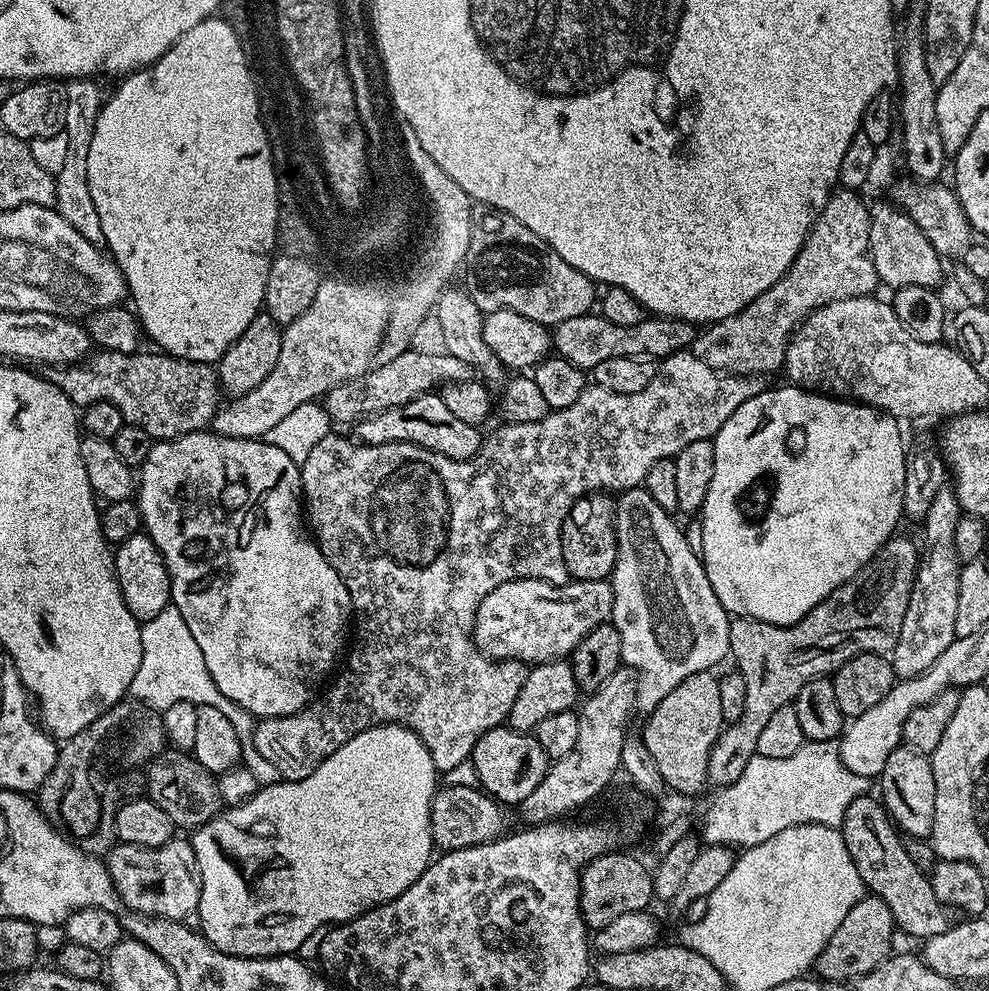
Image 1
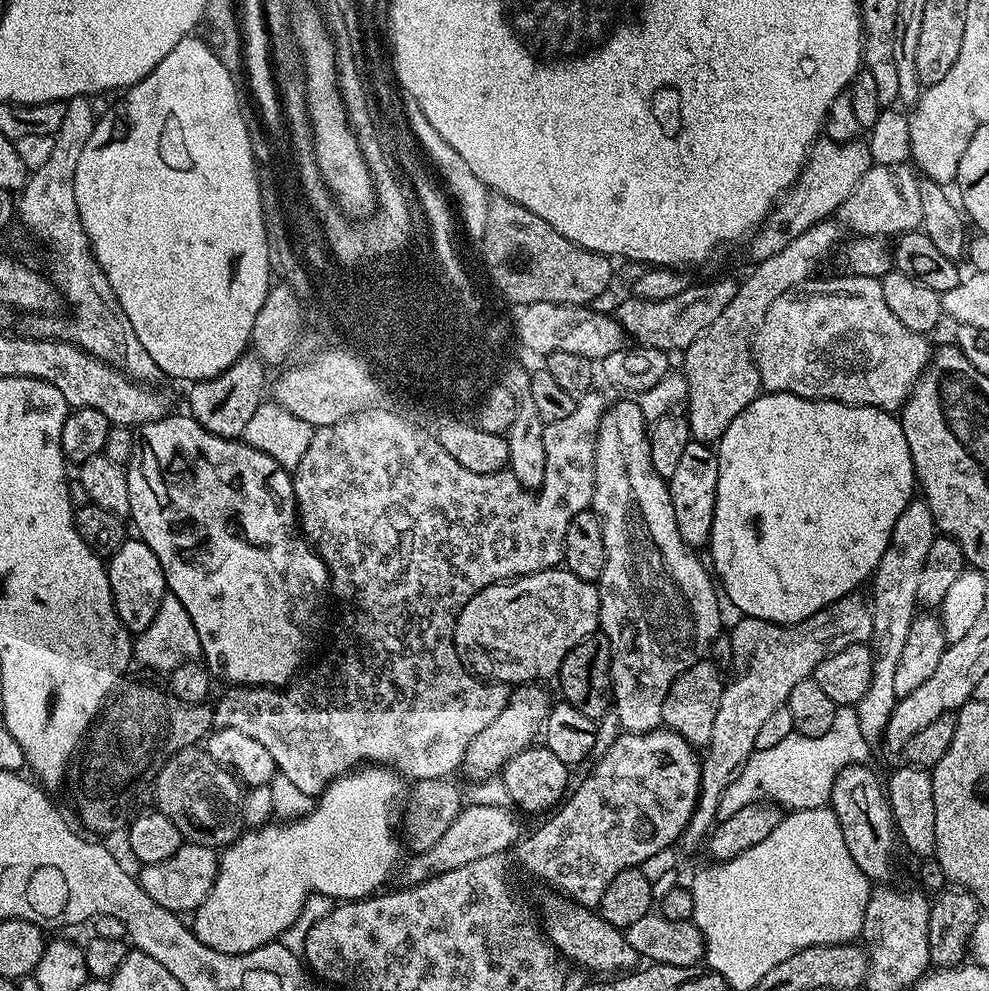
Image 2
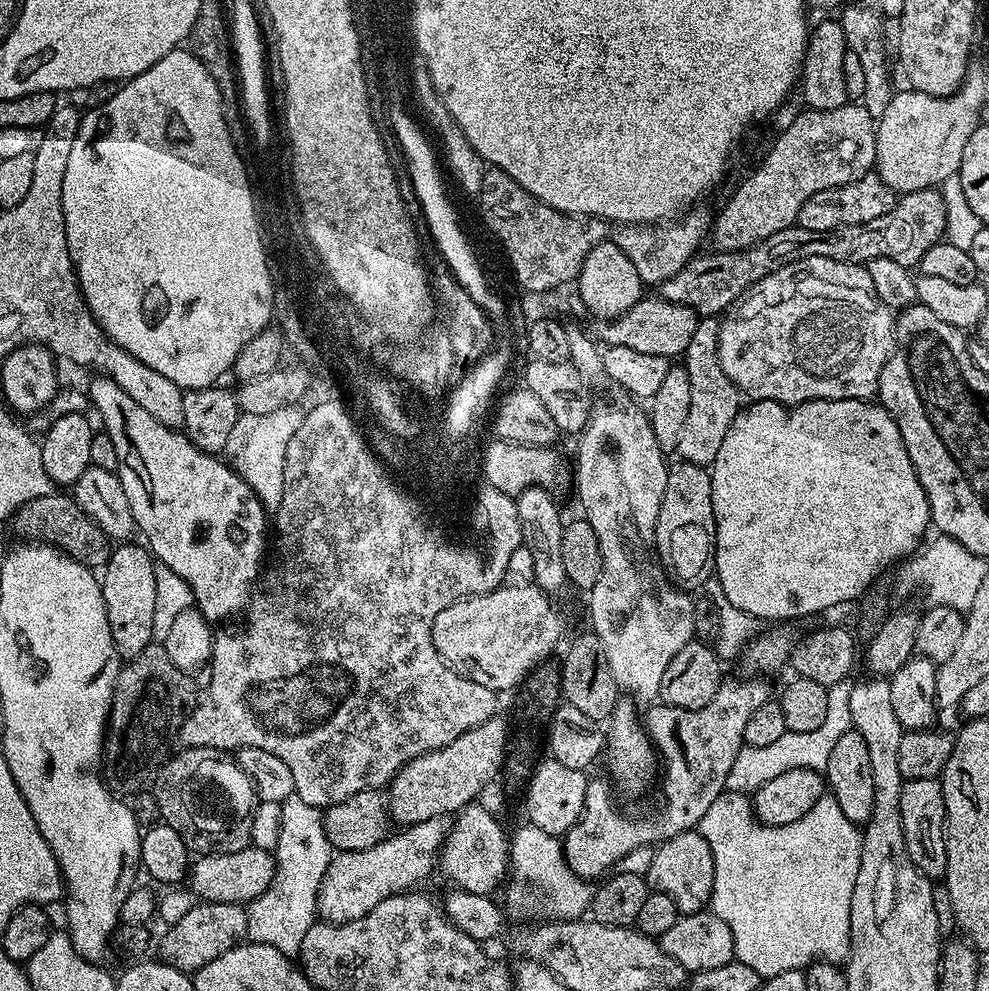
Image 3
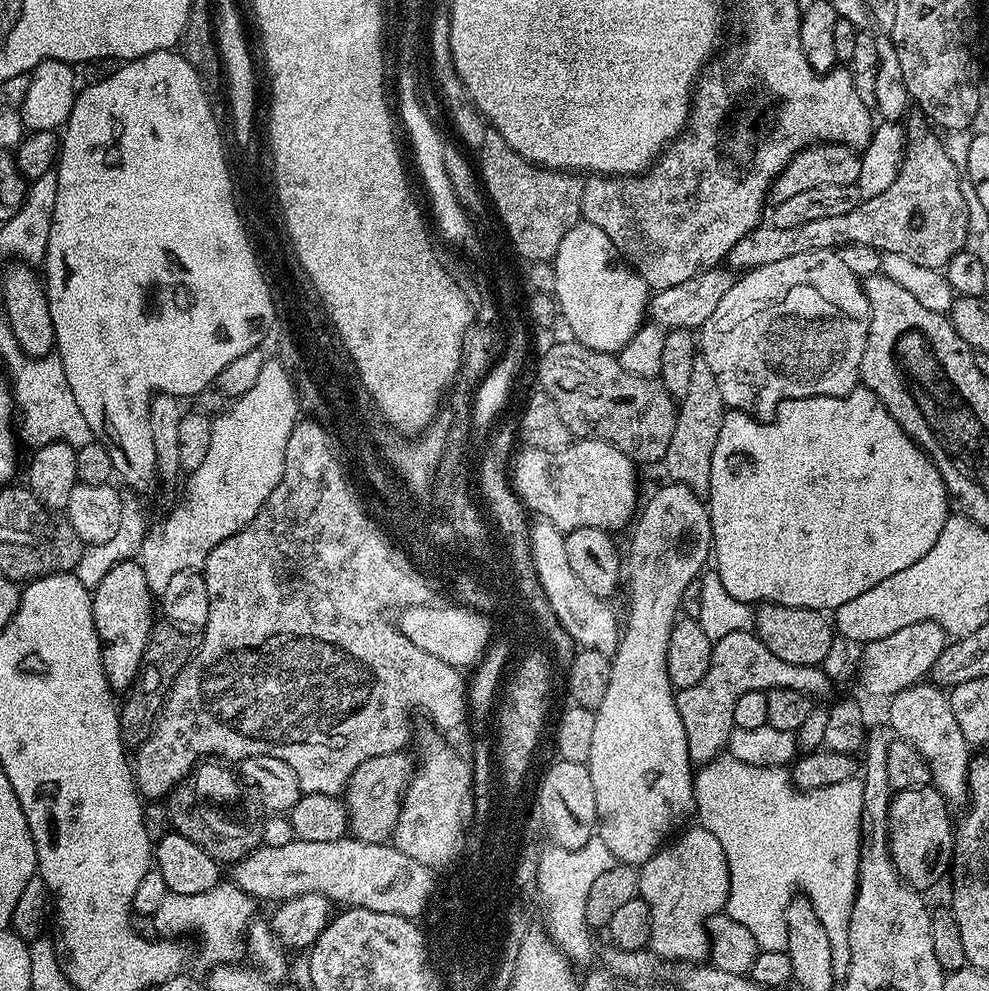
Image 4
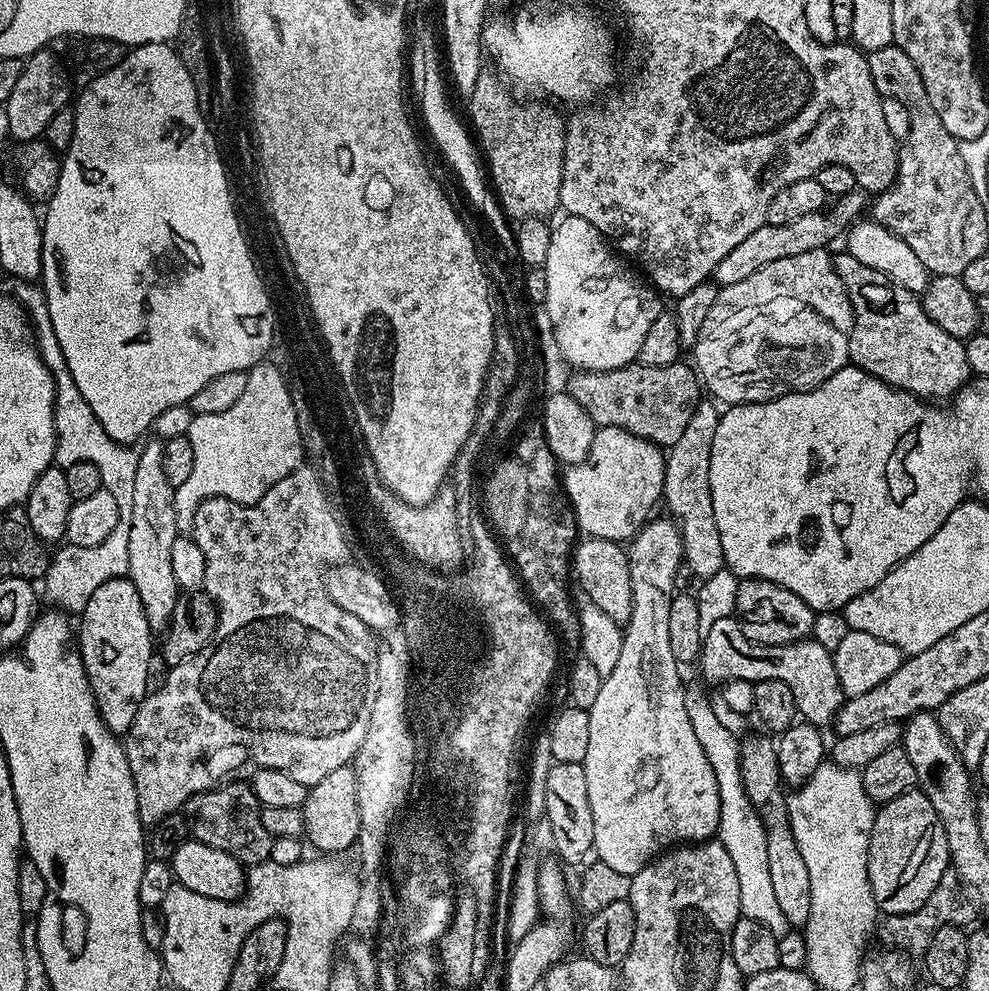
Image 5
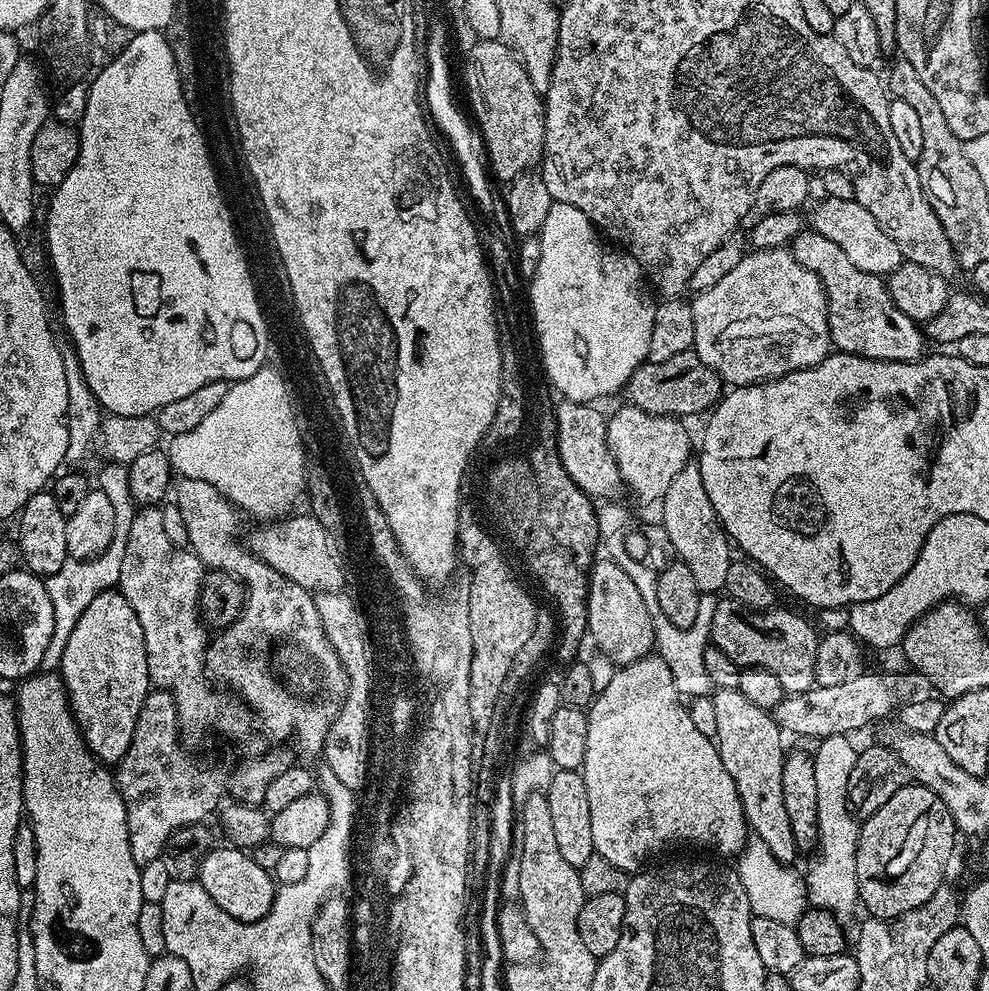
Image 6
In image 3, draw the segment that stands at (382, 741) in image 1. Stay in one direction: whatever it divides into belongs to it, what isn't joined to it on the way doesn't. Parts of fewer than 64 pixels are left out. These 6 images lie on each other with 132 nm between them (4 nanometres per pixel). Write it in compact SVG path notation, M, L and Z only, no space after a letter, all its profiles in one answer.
M198 902L176 924L167 929L160 944L159 955L165 964L172 964L178 970L194 974L202 966L214 962L241 943L248 934L248 913L239 904L209 904Z

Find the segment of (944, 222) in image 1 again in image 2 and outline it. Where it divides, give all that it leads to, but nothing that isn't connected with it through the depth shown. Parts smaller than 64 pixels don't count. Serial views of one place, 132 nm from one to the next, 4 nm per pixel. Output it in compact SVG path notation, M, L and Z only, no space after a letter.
M873 163L868 173L858 182L858 186L854 186L850 198L842 202L838 213L839 223L856 236L896 238L905 232L917 231L922 222L922 194L918 194L919 185L917 173L907 163Z

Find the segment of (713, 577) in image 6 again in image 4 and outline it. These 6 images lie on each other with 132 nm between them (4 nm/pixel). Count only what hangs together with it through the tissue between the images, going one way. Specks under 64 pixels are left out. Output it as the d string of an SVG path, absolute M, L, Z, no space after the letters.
M697 358L690 377L690 386L686 394L679 397L674 438L670 438L670 450L666 450L662 461L662 468L668 471L669 481L684 484L701 494L707 493L710 486L710 466L714 458L714 442L718 442L718 430L722 430L725 411L714 373L710 371L710 366L706 366L703 358Z

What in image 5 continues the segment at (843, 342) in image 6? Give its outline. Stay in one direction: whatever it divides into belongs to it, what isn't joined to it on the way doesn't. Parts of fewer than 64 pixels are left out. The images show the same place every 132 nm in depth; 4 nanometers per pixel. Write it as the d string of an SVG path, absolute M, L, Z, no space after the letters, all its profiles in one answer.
M845 250L832 256L832 265L846 286L846 294L852 303L852 334L848 347L849 361L855 367L866 370L874 378L886 382L891 388L909 392L911 396L936 398L932 396L955 397L961 388L969 383L972 371L966 362L964 341L946 334L942 326L938 326L929 318L917 293L898 286L886 274L878 274L878 270L870 270L863 262L858 262Z

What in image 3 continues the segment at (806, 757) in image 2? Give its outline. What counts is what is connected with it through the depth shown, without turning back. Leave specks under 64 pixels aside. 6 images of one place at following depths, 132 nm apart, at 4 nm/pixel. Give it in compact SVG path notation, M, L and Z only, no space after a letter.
M847 678L827 687L826 719L822 722L822 726L818 726L818 730L806 730L806 734L786 731L782 734L782 738L778 738L767 746L741 748L738 758L734 758L734 766L730 766L727 791L751 794L757 792L762 786L766 786L766 782L770 782L770 778L778 778L778 774L786 774L786 770L795 768L823 770L830 758L830 750L834 750L838 738L853 731L850 718L852 685L853 681Z

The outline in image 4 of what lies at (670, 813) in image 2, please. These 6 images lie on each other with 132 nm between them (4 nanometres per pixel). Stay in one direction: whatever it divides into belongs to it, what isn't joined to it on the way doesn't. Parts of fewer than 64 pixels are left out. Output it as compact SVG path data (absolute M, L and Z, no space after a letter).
M755 631L732 632L717 639L712 645L710 670L706 670L706 678L676 692L678 714L686 730L688 753L693 765L706 765L727 749L732 729L736 727L734 702L738 702L742 694L750 694L750 690L767 692L769 688L789 688L817 698L826 695L832 686L834 680L824 673L822 667L782 661L760 641Z

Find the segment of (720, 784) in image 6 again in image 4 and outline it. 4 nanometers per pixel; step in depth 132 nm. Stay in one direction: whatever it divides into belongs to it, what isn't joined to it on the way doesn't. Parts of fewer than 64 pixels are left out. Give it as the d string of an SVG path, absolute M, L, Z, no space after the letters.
M664 482L664 485L649 498L643 501L638 515L634 520L634 527L631 529L632 542L626 548L626 588L628 584L628 624L623 627L620 637L620 644L616 648L615 656L611 657L612 669L610 670L610 687L606 690L606 698L594 709L594 738L590 745L590 758L588 759L588 769L590 770L590 782L594 782L594 802L596 803L596 819L598 821L598 836L610 846L610 854L621 864L639 866L645 864L653 854L664 847L666 841L681 827L680 823L689 815L693 815L696 806L696 789L694 787L694 765L688 753L688 743L686 742L686 730L682 726L682 718L678 714L676 705L676 692L673 689L668 677L668 667L666 666L666 654L668 653L668 635L672 625L678 619L676 611L680 608L680 599L688 592L688 587L697 583L698 577L705 571L710 560L710 549L712 548L712 523L708 517L707 503L702 499L701 493L693 488L687 488L684 484L675 482Z

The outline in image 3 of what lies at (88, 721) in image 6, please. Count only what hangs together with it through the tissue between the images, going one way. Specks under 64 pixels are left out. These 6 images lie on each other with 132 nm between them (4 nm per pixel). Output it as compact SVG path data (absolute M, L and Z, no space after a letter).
M120 542L113 547L100 580L102 598L106 602L106 618L110 618L110 634L114 634L114 646L125 661L142 654L142 650L146 650L146 646L154 640L154 582L158 564L143 543L132 543Z

